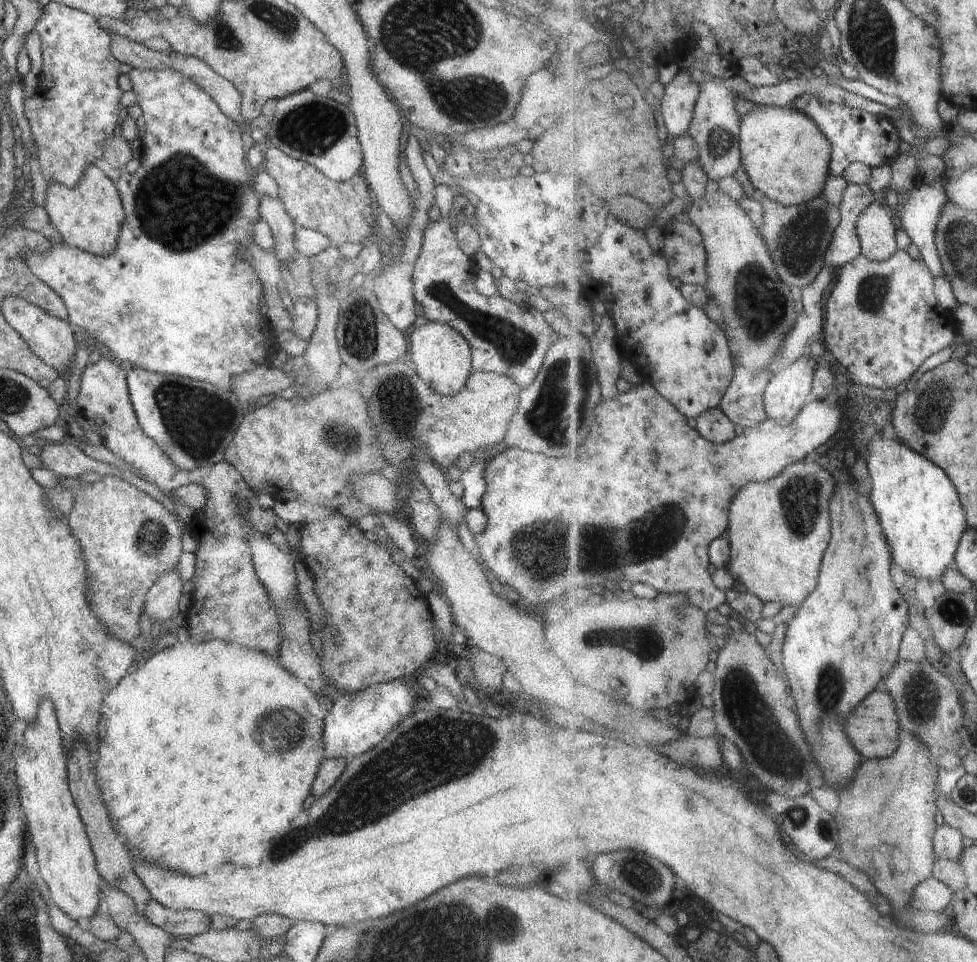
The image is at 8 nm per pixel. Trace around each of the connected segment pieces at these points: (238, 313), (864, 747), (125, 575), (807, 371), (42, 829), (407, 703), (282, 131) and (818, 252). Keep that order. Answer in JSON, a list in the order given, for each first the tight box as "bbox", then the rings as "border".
[{"bbox":[24,69,277,391],"border":[[[132,69],[128,73],[128,78],[132,82],[133,91],[138,96],[137,103],[143,110],[146,131],[144,136],[139,136],[142,147],[142,166],[133,173],[122,172],[118,180],[113,182],[120,193],[125,212],[115,252],[107,257],[99,257],[70,245],[53,246],[51,244],[51,249],[45,253],[27,251],[24,260],[27,267],[44,284],[62,297],[63,303],[67,306],[68,324],[74,330],[87,332],[84,337],[91,343],[91,347],[99,341],[106,344],[108,350],[114,355],[114,360],[119,364],[130,363],[155,373],[180,375],[230,391],[233,388],[231,380],[234,380],[234,377],[250,372],[254,368],[269,367],[272,364],[274,355],[269,350],[273,351],[272,347],[277,343],[276,334],[269,320],[260,313],[260,308],[264,303],[262,279],[248,259],[242,257],[240,260],[237,257],[237,248],[240,244],[242,249],[253,244],[254,225],[262,219],[259,213],[259,195],[253,187],[254,178],[246,171],[244,161],[246,154],[242,151],[244,146],[240,136],[241,127],[219,109],[217,102],[206,94],[203,88],[180,73],[168,69]]]},{"bbox":[848,687,901,761],"border":[[[886,687],[878,688],[870,695],[848,722],[848,736],[854,746],[863,756],[863,761],[868,759],[881,759],[891,757],[901,747],[901,716],[897,709],[893,694]]]},{"bbox":[67,475,182,644],"border":[[[103,475],[102,478],[96,483],[88,483],[86,485],[78,485],[75,481],[70,481],[67,484],[73,495],[75,501],[71,513],[69,514],[69,527],[73,532],[74,538],[81,544],[83,560],[85,561],[86,572],[86,600],[90,602],[90,610],[97,616],[101,623],[105,626],[105,629],[111,633],[112,636],[117,637],[118,640],[124,641],[126,644],[131,644],[132,641],[142,632],[140,630],[140,616],[143,614],[143,606],[145,603],[145,596],[147,590],[162,576],[172,571],[178,564],[180,554],[182,550],[181,530],[178,528],[178,516],[170,514],[160,501],[146,494],[144,491],[135,487],[132,483],[115,477],[114,475]]]},{"bbox":[765,357,815,426],"border":[[[808,357],[776,372],[765,392],[770,419],[790,426],[814,400],[815,367]]]},{"bbox":[14,700,103,924],"border":[[[42,700],[42,704],[38,706],[38,714],[36,714],[34,724],[25,725],[23,737],[24,742],[18,750],[14,772],[16,772],[16,780],[18,780],[20,800],[22,800],[26,818],[28,818],[28,828],[30,828],[32,840],[36,844],[36,860],[39,866],[38,879],[44,880],[48,884],[54,904],[71,919],[83,924],[94,914],[94,911],[103,907],[103,898],[100,894],[102,878],[95,863],[85,823],[82,822],[78,807],[70,792],[67,781],[67,758],[65,748],[62,748],[62,732],[58,728],[58,722],[54,716],[54,706],[50,706],[48,700]]]},{"bbox":[321,679,424,762],"border":[[[396,679],[389,683],[370,685],[358,692],[339,695],[324,719],[321,743],[325,758],[350,762],[354,757],[380,744],[406,714],[412,714],[412,705],[416,704],[414,697],[424,698],[424,693],[417,692],[419,695],[416,695],[408,689],[404,681]]]},{"bbox":[264,89,363,181],"border":[[[310,89],[277,99],[276,109],[264,130],[267,144],[279,148],[289,157],[315,166],[333,181],[350,180],[362,173],[363,152],[351,107],[327,96],[319,97]]]},{"bbox":[760,193,841,289],"border":[[[823,193],[813,201],[794,207],[787,207],[769,198],[765,203],[765,213],[767,223],[760,230],[769,242],[781,277],[790,286],[799,286],[801,289],[814,284],[824,270],[826,255],[833,244],[837,228],[841,226],[841,208],[830,203]]]}]

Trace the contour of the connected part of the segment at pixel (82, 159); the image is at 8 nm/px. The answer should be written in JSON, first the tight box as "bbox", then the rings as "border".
{"bbox":[24,2,124,189],"border":[[[47,2],[34,29],[41,40],[43,69],[38,88],[34,88],[32,94],[24,99],[24,114],[36,144],[32,152],[33,163],[49,182],[73,189],[81,181],[86,167],[94,165],[98,158],[103,158],[105,142],[114,136],[118,114],[123,108],[120,105],[120,97],[124,92],[117,83],[121,74],[120,62],[111,53],[110,34],[102,30],[97,19],[85,12],[63,4]]]}

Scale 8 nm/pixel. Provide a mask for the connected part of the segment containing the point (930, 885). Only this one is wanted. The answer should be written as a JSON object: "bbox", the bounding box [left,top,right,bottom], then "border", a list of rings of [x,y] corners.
{"bbox":[913,876,955,911],"border":[[[932,876],[922,881],[913,894],[913,908],[925,911],[950,911],[953,904],[955,890],[942,882],[938,877]]]}

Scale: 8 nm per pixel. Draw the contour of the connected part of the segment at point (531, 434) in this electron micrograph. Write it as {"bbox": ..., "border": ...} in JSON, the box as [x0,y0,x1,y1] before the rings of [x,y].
{"bbox":[504,325,602,456],"border":[[[560,325],[560,337],[559,340],[556,341],[546,353],[545,359],[544,359],[544,366],[540,368],[540,374],[536,376],[536,380],[530,384],[530,388],[524,387],[519,394],[519,407],[518,410],[514,413],[514,416],[511,418],[511,421],[509,422],[506,436],[504,437],[504,444],[506,447],[518,447],[521,449],[526,449],[527,451],[534,451],[535,453],[542,453],[543,455],[548,456],[572,456],[572,454],[582,454],[582,448],[584,448],[584,444],[586,444],[586,440],[588,440],[588,436],[590,436],[590,432],[592,432],[592,426],[594,426],[594,422],[596,422],[596,408],[598,408],[598,404],[600,404],[600,400],[602,400],[602,388],[600,388],[601,382],[598,382],[598,378],[596,378],[596,370],[599,370],[596,368],[596,364],[598,362],[595,359],[595,345],[596,341],[591,340],[587,336],[572,336],[572,330],[568,330],[566,334],[564,334],[564,326]]]}

